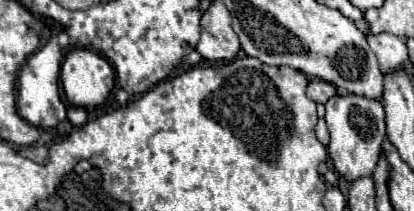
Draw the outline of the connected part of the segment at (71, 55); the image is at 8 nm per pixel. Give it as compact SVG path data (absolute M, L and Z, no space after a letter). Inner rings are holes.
M71 48L65 54L63 64L61 64L61 86L65 92L65 100L71 106L79 106L79 108L103 106L105 100L111 98L111 94L117 88L113 66L109 64L109 60L105 56L101 56L99 52L95 52L91 48Z

